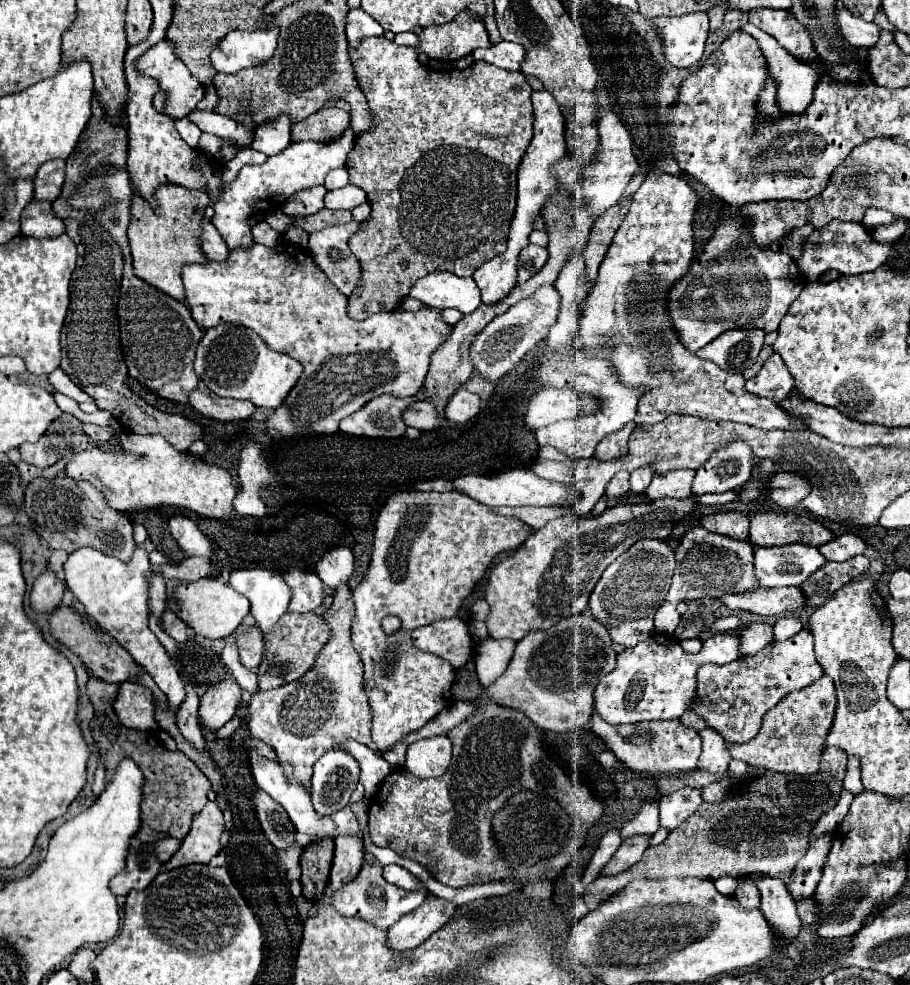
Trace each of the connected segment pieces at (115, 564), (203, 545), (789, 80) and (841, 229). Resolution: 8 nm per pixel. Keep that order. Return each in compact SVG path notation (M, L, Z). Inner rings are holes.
M81 547L69 555L65 561L65 583L73 595L83 603L85 613L91 615L101 629L125 647L131 657L155 679L157 687L167 695L171 709L177 709L185 699L185 689L173 659L167 655L165 647L159 643L155 633L149 629L149 585L151 585L151 563L147 551L137 547L129 563L103 555L91 547Z
M175 515L169 521L169 531L173 539L179 543L179 547L189 555L189 557L205 557L213 561L213 547L209 539L199 531L199 527L183 515Z
M747 23L743 25L743 31L757 39L767 63L771 65L771 73L779 81L777 103L781 109L789 113L803 113L813 99L813 89L817 87L817 77L821 77L821 73L817 73L817 69L811 65L799 63L795 57L791 57L791 53L785 53L785 49L781 49L773 37L755 25Z
M829 221L829 225L815 229L803 243L801 257L797 259L797 267L807 281L817 281L825 271L839 271L843 275L859 275L867 271L875 271L889 257L889 243L877 243L871 239L867 229L861 223L849 221Z

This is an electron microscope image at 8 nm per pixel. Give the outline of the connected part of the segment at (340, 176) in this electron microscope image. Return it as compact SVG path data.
M341 167L341 169L333 169L333 171L329 171L327 173L327 177L325 177L325 189L339 189L339 187L345 187L349 183L349 173L347 173L347 169L345 167Z

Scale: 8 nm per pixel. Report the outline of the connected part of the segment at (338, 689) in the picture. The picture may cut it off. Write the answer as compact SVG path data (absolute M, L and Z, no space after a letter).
M341 585L341 589L337 589L333 595L331 611L325 613L331 627L331 639L317 657L315 667L293 683L255 693L247 707L247 729L251 737L273 747L285 777L291 783L301 785L307 793L313 763L327 749L341 745L345 739L355 739L367 747L373 745L369 737L371 709L363 691L363 663L351 641L353 615L355 609L351 591L349 587Z

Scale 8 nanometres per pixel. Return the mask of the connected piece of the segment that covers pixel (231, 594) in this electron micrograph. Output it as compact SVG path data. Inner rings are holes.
M199 579L193 583L179 583L175 587L175 613L197 633L207 639L225 639L237 631L243 619L249 615L249 599L241 597L233 587L221 583L221 579Z

